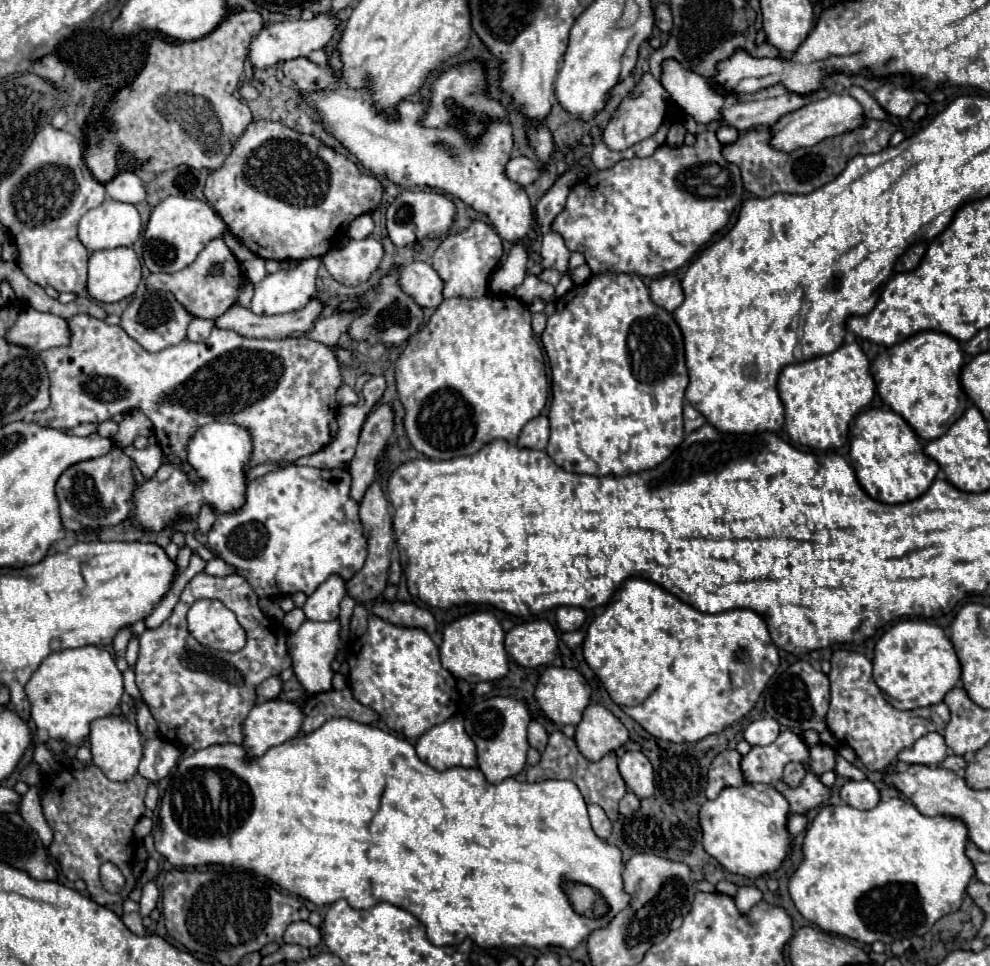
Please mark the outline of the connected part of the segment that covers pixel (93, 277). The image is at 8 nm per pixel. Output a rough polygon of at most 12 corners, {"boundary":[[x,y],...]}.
{"boundary":[[132,248],[88,260],[88,294],[120,302],[136,292],[142,266]]}

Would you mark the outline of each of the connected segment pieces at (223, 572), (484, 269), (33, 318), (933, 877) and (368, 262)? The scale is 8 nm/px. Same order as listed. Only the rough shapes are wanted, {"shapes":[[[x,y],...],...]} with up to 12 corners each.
{"shapes":[[[222,558],[208,562],[204,572],[212,576],[238,574],[238,568]],[[476,220],[432,258],[442,296],[482,298],[502,240]],[[24,308],[8,342],[42,352],[68,346],[56,314]],[[908,800],[824,806],[788,890],[892,944],[960,908],[968,828]],[[368,236],[330,250],[322,264],[336,282],[360,286],[376,272],[382,244]]]}

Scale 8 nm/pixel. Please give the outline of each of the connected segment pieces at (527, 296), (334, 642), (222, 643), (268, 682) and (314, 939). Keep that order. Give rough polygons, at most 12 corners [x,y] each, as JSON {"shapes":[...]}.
{"shapes":[[[538,276],[526,280],[514,290],[522,302],[542,298],[554,300],[554,286],[540,282]],[[304,620],[288,638],[308,694],[328,692],[340,620]],[[198,600],[188,630],[202,646],[236,652],[246,630],[218,600]],[[272,676],[256,688],[258,700],[276,698],[282,690],[280,676]],[[294,922],[284,934],[286,944],[314,948],[320,932],[310,922]]]}

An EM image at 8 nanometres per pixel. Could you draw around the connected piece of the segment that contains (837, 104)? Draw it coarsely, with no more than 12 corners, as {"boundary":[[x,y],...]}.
{"boundary":[[852,96],[814,98],[770,126],[770,146],[794,152],[854,130]]}

